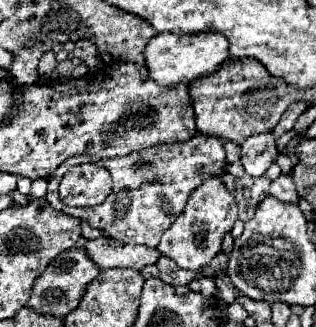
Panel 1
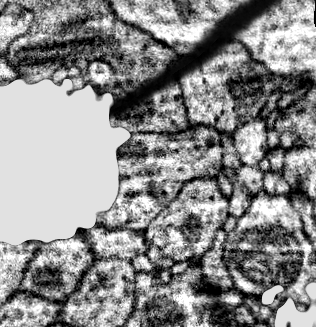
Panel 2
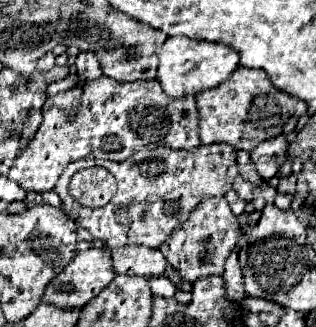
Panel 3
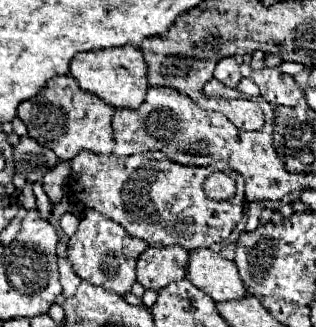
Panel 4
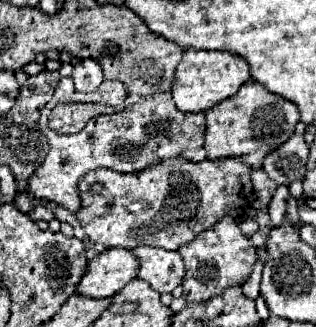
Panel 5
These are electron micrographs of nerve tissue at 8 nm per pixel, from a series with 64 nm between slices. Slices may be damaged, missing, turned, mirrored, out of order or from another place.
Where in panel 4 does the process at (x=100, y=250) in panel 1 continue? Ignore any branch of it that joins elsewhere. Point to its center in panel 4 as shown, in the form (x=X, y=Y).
(x=157, y=267)

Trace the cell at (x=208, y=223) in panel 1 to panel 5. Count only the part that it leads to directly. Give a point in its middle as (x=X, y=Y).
(x=219, y=258)

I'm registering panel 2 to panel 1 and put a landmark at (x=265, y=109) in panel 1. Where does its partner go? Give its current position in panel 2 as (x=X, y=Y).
(x=248, y=90)

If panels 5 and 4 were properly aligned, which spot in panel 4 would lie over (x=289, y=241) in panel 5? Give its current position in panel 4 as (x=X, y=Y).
(x=26, y=241)

